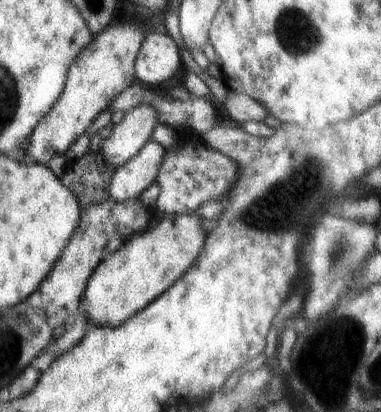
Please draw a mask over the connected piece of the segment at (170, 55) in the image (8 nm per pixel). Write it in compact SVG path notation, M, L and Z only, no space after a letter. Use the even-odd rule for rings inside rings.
M146 34L135 58L135 78L146 86L158 86L182 68L183 61L174 39L168 34Z

